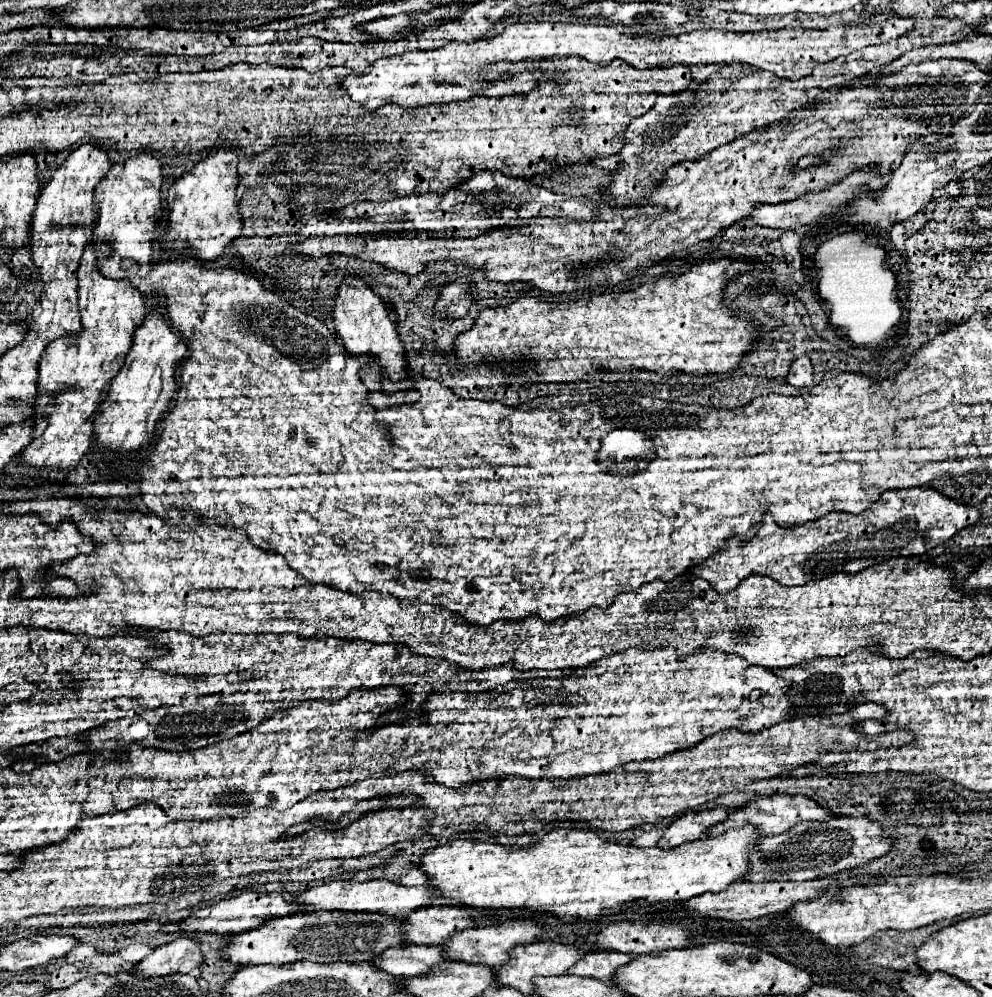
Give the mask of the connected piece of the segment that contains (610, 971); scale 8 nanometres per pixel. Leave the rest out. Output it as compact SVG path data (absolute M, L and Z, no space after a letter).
M590 951L588 959L580 959L576 967L572 967L570 975L580 977L592 977L600 981L612 981L616 977L618 967L630 963L632 957L626 953L614 953L614 951Z

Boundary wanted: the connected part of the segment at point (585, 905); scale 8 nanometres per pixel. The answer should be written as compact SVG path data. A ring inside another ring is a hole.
M740 827L740 829L730 829L718 837L710 837L710 839L698 839L692 843L682 843L678 847L672 849L660 849L660 847L634 847L634 845L618 845L618 843L610 843L610 841L602 841L598 837L598 833L594 831L582 831L582 829L552 829L550 833L544 835L542 841L538 841L536 845L528 845L528 847L516 847L516 845L498 845L498 843L488 843L488 841L452 841L450 845L440 845L436 849L430 849L422 855L422 869L430 875L430 885L436 887L444 897L456 899L460 905L468 905L468 907L478 907L478 909L512 909L512 907L528 907L528 909L538 909L538 911L546 911L556 915L560 921L574 921L574 919L596 919L600 917L600 909L610 909L618 903L628 903L628 901L638 901L638 899L646 899L650 903L656 901L686 901L692 899L696 895L702 895L704 891L718 891L724 889L732 883L744 881L744 877L750 873L750 855L756 853L758 849L758 839L760 833L754 827Z

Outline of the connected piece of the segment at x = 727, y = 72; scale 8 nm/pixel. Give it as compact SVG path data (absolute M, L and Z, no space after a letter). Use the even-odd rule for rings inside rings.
M932 15L930 19L918 19L916 27L910 33L906 33L892 45L882 45L878 53L872 53L872 47L862 49L860 53L854 53L848 59L844 57L830 61L818 67L812 75L798 81L780 79L770 71L756 71L752 67L722 67L720 71L712 73L712 77L706 83L692 85L690 89L668 97L658 97L654 107L648 113L636 117L624 133L624 139L628 140L624 140L620 151L622 161L610 173L610 185L602 189L602 193L606 193L606 203L618 205L618 199L624 199L624 205L642 203L644 191L649 191L670 165L700 159L702 155L708 155L708 151L720 145L732 143L742 135L778 123L790 111L812 103L816 99L818 89L828 89L830 75L834 77L834 85L844 85L844 81L852 81L860 75L872 73L884 63L890 63L904 51L910 51L920 45L958 43L966 39L970 31L976 33L976 25L964 25L960 19L944 19L940 15ZM632 143L644 147L639 151L639 147L635 148Z

